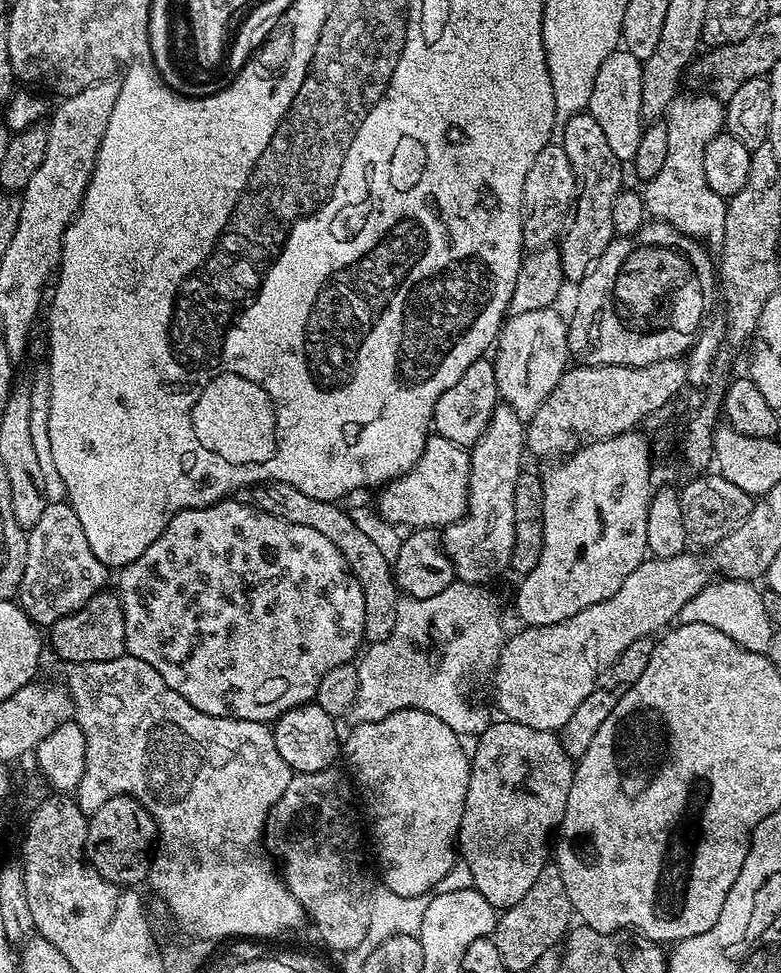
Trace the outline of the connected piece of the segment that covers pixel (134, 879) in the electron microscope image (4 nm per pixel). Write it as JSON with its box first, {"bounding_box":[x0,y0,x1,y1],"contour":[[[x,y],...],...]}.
{"bounding_box":[84,796,157,886],"contour":[[[119,796],[102,802],[102,806],[88,816],[84,849],[88,861],[102,878],[121,886],[140,886],[147,881],[157,835],[150,813],[133,796]]]}

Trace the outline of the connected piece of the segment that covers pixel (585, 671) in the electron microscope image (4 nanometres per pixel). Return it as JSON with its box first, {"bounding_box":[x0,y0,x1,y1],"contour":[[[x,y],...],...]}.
{"bounding_box":[492,550,710,733],"contour":[[[688,550],[674,558],[646,558],[638,570],[633,570],[626,582],[622,582],[622,586],[610,594],[610,598],[586,606],[586,610],[578,610],[578,614],[562,622],[554,622],[550,626],[524,626],[521,632],[513,636],[511,633],[494,660],[496,673],[492,676],[492,696],[500,707],[499,715],[534,730],[559,733],[560,728],[566,726],[570,714],[574,714],[574,710],[578,710],[578,706],[582,706],[588,695],[607,677],[610,666],[622,654],[622,650],[626,650],[626,646],[638,642],[638,638],[667,629],[679,617],[682,606],[686,606],[686,602],[690,602],[698,590],[707,586],[710,575],[709,565],[705,564],[698,557],[691,556]]]}

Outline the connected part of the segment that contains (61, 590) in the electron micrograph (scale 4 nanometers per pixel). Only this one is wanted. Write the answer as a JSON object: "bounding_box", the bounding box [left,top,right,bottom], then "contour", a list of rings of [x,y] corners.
{"bounding_box":[18,503,110,626],"contour":[[[45,503],[42,518],[27,529],[26,566],[18,593],[20,609],[31,618],[37,626],[51,626],[58,618],[74,614],[94,598],[94,594],[109,587],[110,569],[90,550],[86,530],[78,522],[78,514],[71,504]]]}

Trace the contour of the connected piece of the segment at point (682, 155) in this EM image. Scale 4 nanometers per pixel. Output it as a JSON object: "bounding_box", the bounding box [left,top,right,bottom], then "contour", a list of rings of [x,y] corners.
{"bounding_box":[642,92,728,246],"contour":[[[696,92],[693,96],[677,94],[670,102],[663,121],[666,126],[666,158],[662,170],[643,185],[642,195],[649,217],[671,224],[682,234],[693,236],[705,245],[716,246],[724,239],[728,206],[725,197],[710,190],[704,159],[706,146],[725,127],[726,108],[716,96],[704,92]]]}

